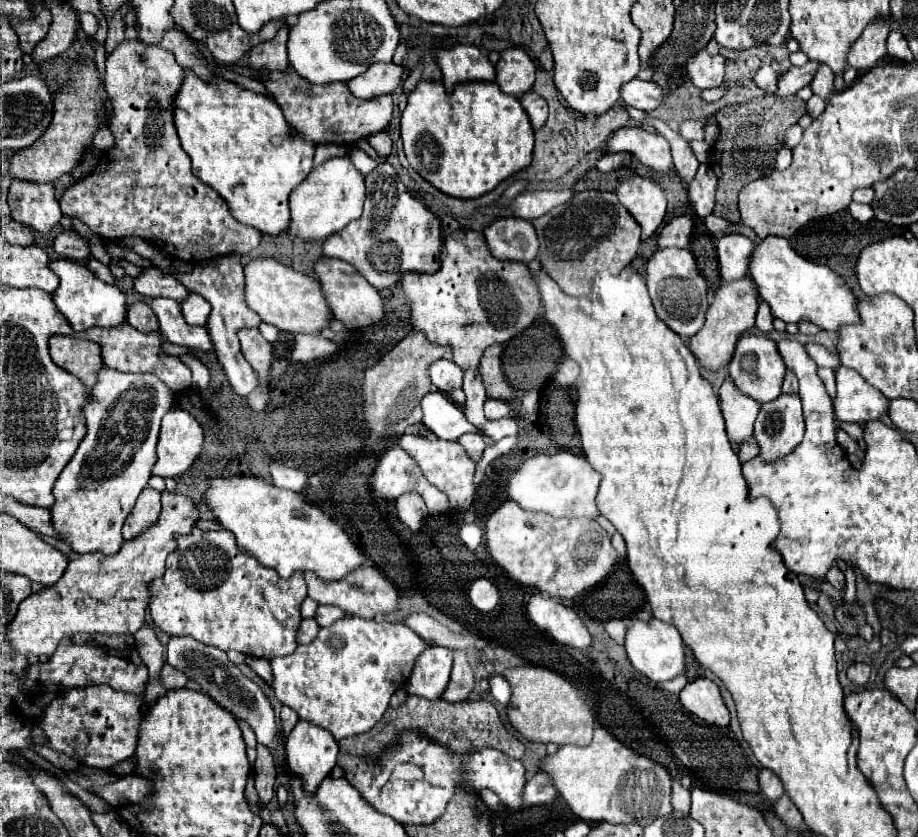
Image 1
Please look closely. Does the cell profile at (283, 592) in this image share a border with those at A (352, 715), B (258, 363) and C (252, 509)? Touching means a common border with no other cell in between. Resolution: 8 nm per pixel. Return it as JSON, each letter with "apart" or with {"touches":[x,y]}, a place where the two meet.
{"A":{"touches":[285,655]},"B":"apart","C":{"touches":[258,560]}}

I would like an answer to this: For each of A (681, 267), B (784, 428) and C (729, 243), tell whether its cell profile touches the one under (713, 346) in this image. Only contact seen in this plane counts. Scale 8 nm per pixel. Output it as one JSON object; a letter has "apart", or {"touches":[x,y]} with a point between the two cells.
{"A":{"touches":[704,321]},"B":"apart","C":{"touches":[734,280]}}

